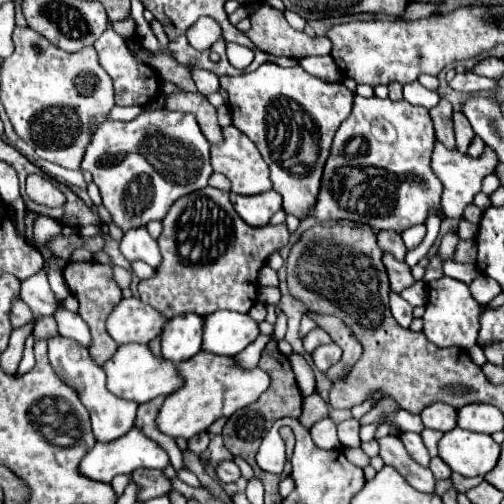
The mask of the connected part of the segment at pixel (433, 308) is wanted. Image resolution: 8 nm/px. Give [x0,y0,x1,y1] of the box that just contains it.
[423,278,479,350]

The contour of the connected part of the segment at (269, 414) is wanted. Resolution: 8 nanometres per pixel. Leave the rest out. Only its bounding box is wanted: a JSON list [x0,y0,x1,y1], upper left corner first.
[223,340,303,500]

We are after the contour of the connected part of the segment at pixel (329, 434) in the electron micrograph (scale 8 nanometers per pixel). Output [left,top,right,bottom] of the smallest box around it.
[309,416,341,450]

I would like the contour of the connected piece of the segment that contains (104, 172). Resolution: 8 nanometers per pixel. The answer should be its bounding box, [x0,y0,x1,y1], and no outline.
[81,108,213,232]

